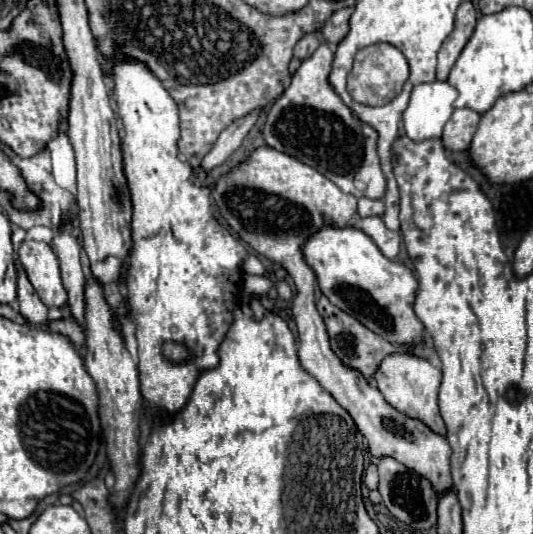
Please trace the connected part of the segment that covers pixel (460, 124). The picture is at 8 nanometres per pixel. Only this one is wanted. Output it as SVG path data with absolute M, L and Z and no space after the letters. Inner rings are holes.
M455 109L451 121L447 121L441 141L447 151L465 151L477 131L481 115L471 109Z

